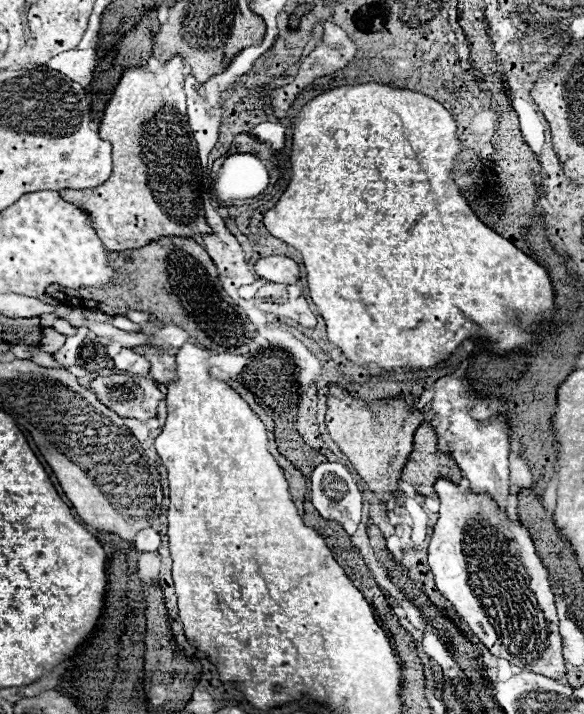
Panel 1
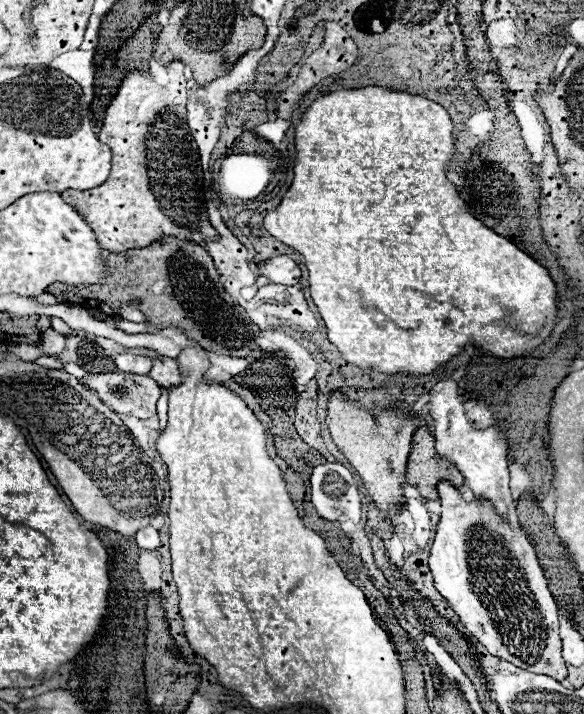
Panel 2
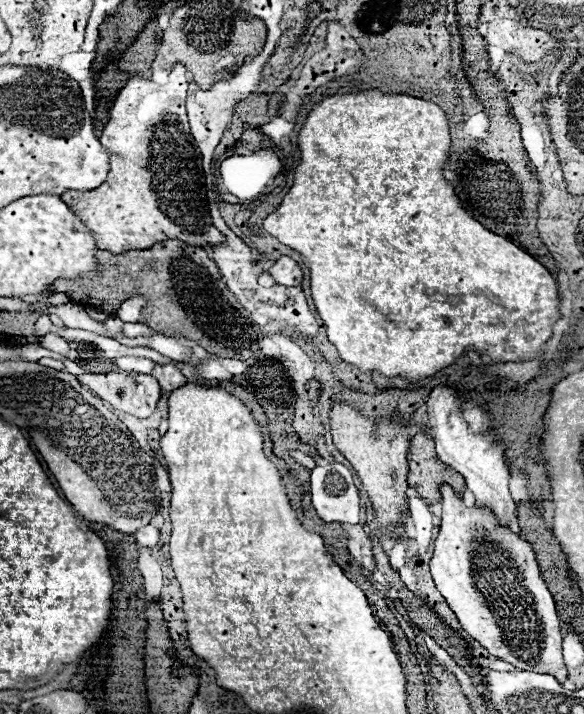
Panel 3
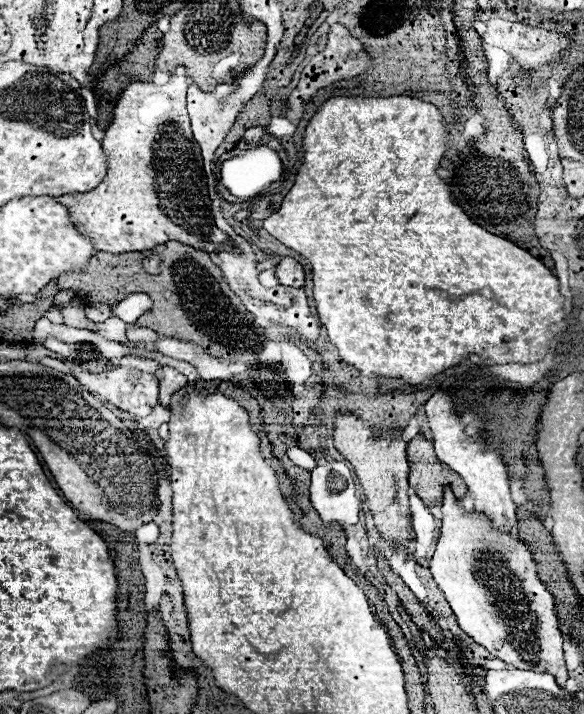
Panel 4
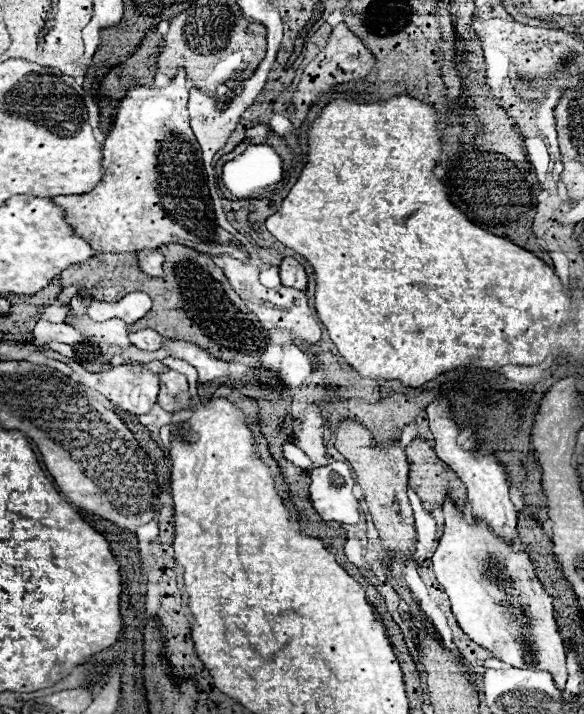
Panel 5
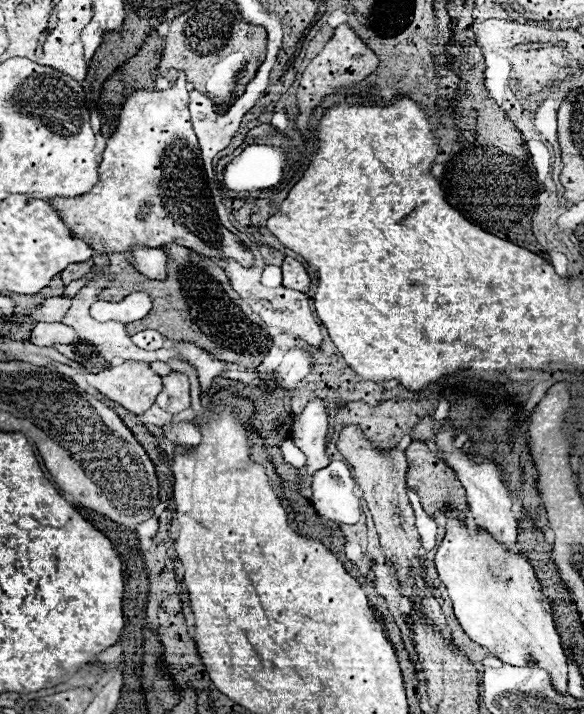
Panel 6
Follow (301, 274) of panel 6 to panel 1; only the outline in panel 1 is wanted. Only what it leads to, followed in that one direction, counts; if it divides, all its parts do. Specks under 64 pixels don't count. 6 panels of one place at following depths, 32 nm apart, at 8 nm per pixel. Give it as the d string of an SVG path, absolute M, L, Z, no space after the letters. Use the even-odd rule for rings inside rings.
M266 256L254 264L254 270L260 278L280 284L294 284L300 278L300 268L288 256Z

